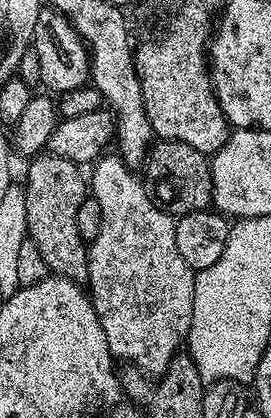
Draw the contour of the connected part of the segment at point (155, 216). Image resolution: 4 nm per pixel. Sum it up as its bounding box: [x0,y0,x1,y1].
[86,155,196,377]

